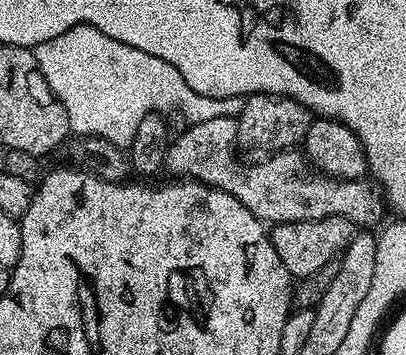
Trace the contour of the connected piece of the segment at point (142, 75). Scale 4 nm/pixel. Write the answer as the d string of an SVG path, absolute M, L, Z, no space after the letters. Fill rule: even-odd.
M86 23L43 41L32 52L51 93L69 114L70 132L77 137L106 139L122 149L128 148L139 121L148 115L182 115L184 122L191 124L211 121L211 117L236 117L245 107L242 97L216 99L195 93L179 69L167 65L163 57L151 57L135 45L123 45L123 41L115 41Z

